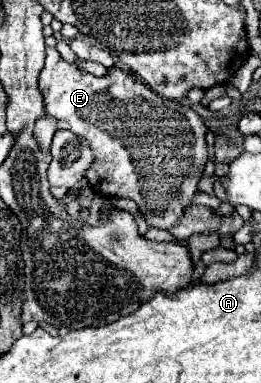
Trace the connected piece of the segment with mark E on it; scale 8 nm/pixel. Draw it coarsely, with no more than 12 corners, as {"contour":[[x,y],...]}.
{"contour":[[46,47],[46,113],[86,179],[168,231],[208,161],[202,117]]}

